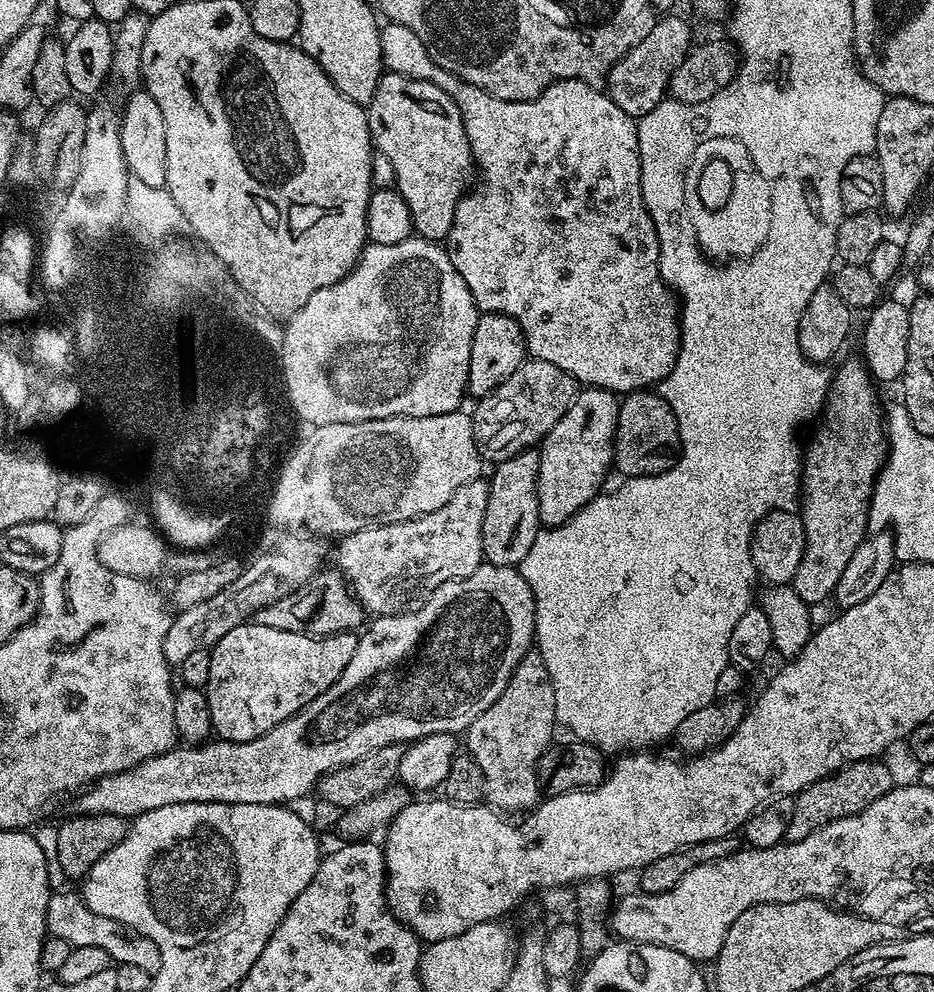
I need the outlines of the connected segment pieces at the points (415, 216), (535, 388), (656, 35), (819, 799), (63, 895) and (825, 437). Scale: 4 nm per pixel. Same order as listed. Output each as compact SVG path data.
M385 71L366 111L375 151L386 154L394 166L395 189L410 206L415 235L443 241L452 225L456 203L465 195L468 179L474 176L472 151L454 98L430 82Z
M526 358L502 386L498 386L490 394L481 397L472 410L475 445L483 461L497 464L506 458L514 458L514 454L524 452L527 448L536 448L544 435L566 414L566 410L574 402L578 391L578 381L566 374L566 370L558 370L554 362L542 362L535 358Z
M676 14L665 15L668 16L665 20L664 17L657 19L650 34L646 34L646 38L642 38L642 42L638 42L638 46L634 46L634 50L627 52L607 74L606 91L608 97L614 102L614 106L626 110L626 114L630 117L639 118L650 114L650 110L654 110L654 106L658 106L665 100L668 96L668 83L674 70L678 70L678 66L682 66L682 62L694 47L691 26L682 17L672 15Z
M879 759L859 760L839 768L831 776L814 782L803 792L796 793L794 814L790 818L787 839L793 841L806 838L806 834L810 834L816 828L826 826L838 818L856 816L862 810L866 810L866 806L870 806L872 802L878 802L878 798L882 798L882 794L886 794L894 786L891 770L880 763L884 762Z
M56 890L48 897L46 906L46 926L48 936L62 938L72 948L78 946L98 946L98 950L106 950L109 961L126 966L138 966L146 970L146 974L155 976L162 966L162 954L158 946L150 938L138 934L132 928L119 924L114 918L106 918L86 906L83 895L76 896L69 890Z
M859 359L846 361L832 376L830 395L822 412L824 428L818 429L809 440L807 437L802 448L802 499L798 515L806 534L806 546L790 587L809 606L833 595L846 562L869 531L868 501L886 459L882 404L880 408L875 387Z

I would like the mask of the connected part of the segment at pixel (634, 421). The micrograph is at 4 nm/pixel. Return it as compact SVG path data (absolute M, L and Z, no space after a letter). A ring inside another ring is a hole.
M641 390L627 393L620 400L620 413L616 423L616 442L614 445L614 468L621 472L621 477L656 476L676 463L680 454L680 435L678 422L674 414L659 394L652 390Z

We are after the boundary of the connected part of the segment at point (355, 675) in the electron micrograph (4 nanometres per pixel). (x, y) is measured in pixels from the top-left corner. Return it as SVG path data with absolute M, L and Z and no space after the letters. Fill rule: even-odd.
M485 562L478 566L478 570L474 570L474 574L438 586L428 593L426 599L419 606L393 616L377 616L371 622L372 625L369 623L359 633L354 658L350 658L350 663L346 665L346 670L342 670L338 682L334 682L334 686L330 686L330 690L318 694L318 698L314 698L314 702L307 704L301 712L286 718L286 722L274 726L274 730L270 730L250 742L230 742L216 738L199 746L177 746L171 752L163 752L154 758L144 760L130 770L122 770L118 774L104 776L101 780L89 784L75 797L75 800L77 799L75 811L81 816L86 814L118 814L125 818L135 818L150 810L158 810L158 806L174 806L175 804L279 804L284 806L292 802L288 800L302 799L311 788L313 791L326 773L338 770L347 764L364 760L366 754L370 754L382 746L404 744L422 738L426 734L463 733L474 722L474 718L478 718L478 714L482 714L482 710L486 710L486 706L490 706L494 702L494 698L498 698L498 694L502 694L502 690L506 690L506 682L512 677L512 671L518 666L521 658L533 647L536 639L536 603L534 602L534 594L530 590L526 578L522 578L519 567L507 568Z

